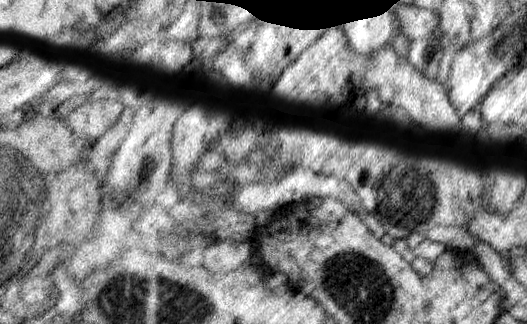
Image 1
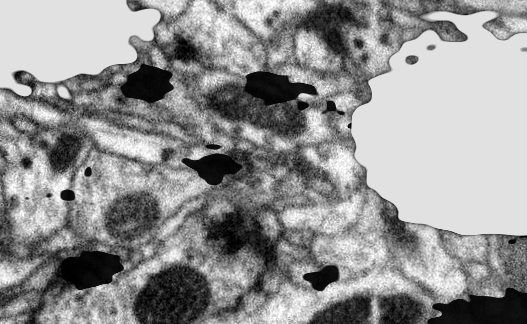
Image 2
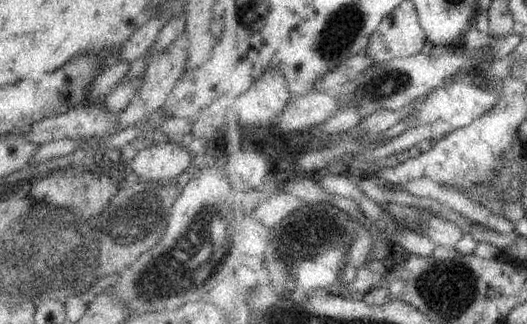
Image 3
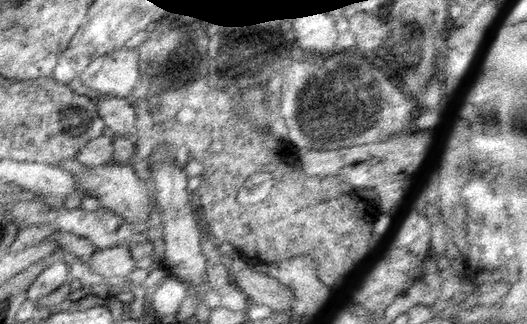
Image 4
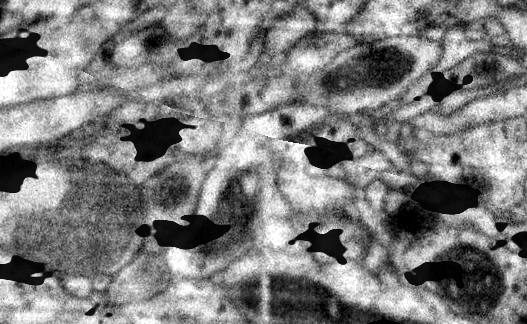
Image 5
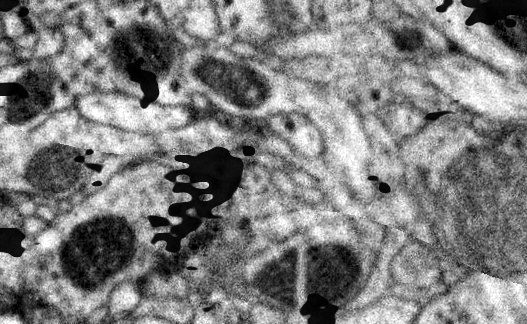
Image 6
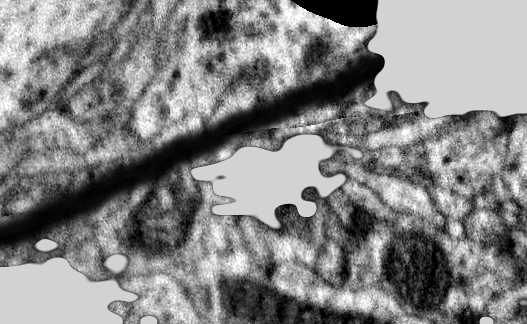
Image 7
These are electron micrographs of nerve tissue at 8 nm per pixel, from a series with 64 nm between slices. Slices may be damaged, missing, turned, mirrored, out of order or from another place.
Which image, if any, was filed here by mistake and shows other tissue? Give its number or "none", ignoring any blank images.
4

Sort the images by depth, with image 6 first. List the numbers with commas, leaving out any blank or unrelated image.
6, 1, 2, 5, 7, 3

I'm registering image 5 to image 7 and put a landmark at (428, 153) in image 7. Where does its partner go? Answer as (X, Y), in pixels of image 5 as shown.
(457, 163)

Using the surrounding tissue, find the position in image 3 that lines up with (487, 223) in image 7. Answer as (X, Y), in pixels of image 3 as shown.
(517, 246)

